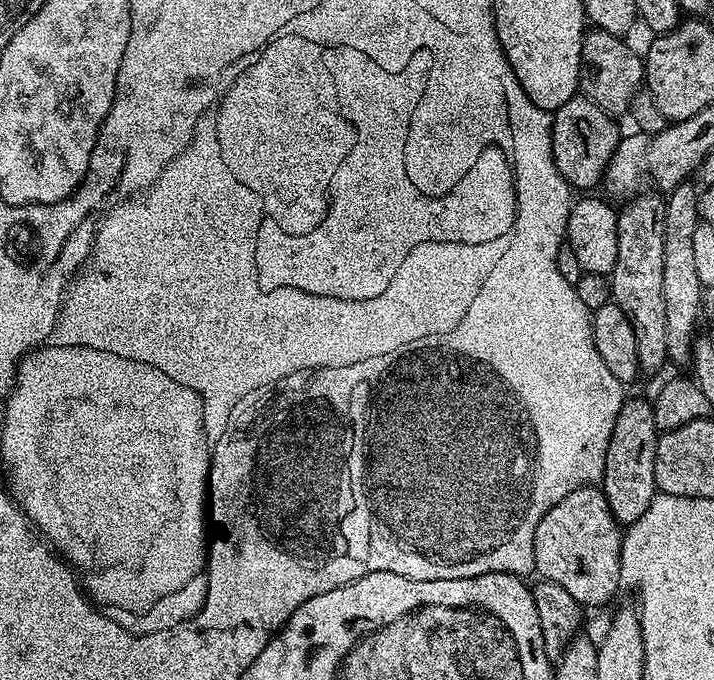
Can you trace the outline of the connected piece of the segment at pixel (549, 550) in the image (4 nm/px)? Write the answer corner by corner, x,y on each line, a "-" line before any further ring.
585,486
566,494
558,506
554,506
538,522
538,530
534,530
534,562
535,571
550,582
558,582
562,590
567,590
581,606
588,604
604,604
620,583
620,541
622,526
614,518
603,491
596,486

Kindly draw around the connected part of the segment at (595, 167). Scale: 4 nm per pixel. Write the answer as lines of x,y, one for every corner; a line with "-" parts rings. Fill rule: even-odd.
583,94
572,96
570,102
556,109
552,117
554,162
564,181
573,189
592,190
595,184
597,187
603,181
610,158
622,139
622,131
612,120
615,120
613,113

